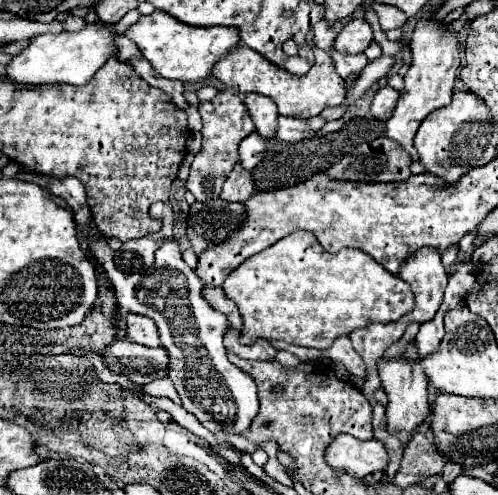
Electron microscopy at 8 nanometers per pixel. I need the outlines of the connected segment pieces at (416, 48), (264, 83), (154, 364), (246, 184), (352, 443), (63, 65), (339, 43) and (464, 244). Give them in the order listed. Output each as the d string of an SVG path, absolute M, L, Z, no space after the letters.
M426 13L418 23L410 39L412 51L412 65L404 75L404 91L398 99L398 105L392 117L386 123L386 135L394 139L402 149L406 149L412 159L419 160L419 155L414 149L414 135L420 123L426 119L428 113L434 109L446 107L452 99L456 69L460 67L460 39L456 31L450 31L444 21L434 21L434 13Z
M240 45L238 49L232 49L228 55L220 57L220 61L212 67L212 77L222 81L226 87L232 87L240 93L260 93L276 101L278 113L286 117L298 117L298 119L310 119L320 115L326 107L336 107L344 101L344 79L336 75L336 69L332 67L332 57L326 51L312 47L315 63L310 71L302 77L292 75L264 59L260 53L252 51L250 47Z
M116 339L102 359L114 373L124 375L128 381L138 385L168 377L170 359L164 347L144 347Z
M236 163L232 173L228 175L224 189L222 189L222 199L226 201L240 201L244 203L252 193L254 193L254 181L252 181L252 173L246 171L242 167L242 163Z
M338 435L328 451L326 459L332 467L344 469L350 475L366 477L374 471L382 471L388 465L388 451L382 441L368 439L358 441L352 435Z
M92 23L76 33L58 33L58 35L38 35L30 41L30 45L16 55L8 63L8 77L18 83L42 85L42 83L70 83L84 85L94 73L112 57L118 55L118 47L114 43L114 25L112 23Z
M352 19L344 25L340 35L336 37L334 49L340 53L362 53L374 41L372 27L364 19Z
M480 225L460 239L460 253L458 253L458 257L466 257L466 255L472 253L472 241L476 238L479 228Z

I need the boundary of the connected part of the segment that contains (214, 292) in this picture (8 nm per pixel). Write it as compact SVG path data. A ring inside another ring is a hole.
M204 285L202 295L204 295L204 299L206 299L216 311L220 311L220 313L224 313L224 315L228 317L228 321L230 321L232 327L240 329L240 313L238 313L238 307L236 307L236 303L232 303L232 299L228 299L228 297L224 295L224 291L222 291L220 287L208 287L208 285Z

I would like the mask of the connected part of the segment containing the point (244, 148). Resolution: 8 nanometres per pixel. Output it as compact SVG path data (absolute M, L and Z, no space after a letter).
M256 131L250 133L242 143L240 143L240 161L244 167L254 169L266 153L266 139L262 139Z

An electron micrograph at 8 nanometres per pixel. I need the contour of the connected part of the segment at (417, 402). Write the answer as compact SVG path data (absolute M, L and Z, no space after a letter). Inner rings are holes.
M414 341L406 347L406 351L398 359L380 359L378 363L380 381L384 391L388 393L388 433L398 437L402 443L408 443L412 437L412 431L430 415L430 403L428 403L428 377L420 365L420 355L414 345Z

